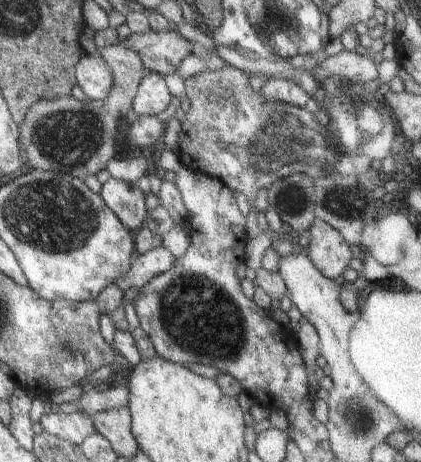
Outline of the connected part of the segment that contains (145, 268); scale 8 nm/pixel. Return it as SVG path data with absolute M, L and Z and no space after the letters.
M163 245L152 248L143 254L136 254L127 272L117 279L114 284L123 292L131 288L140 289L151 278L169 270L175 262L173 255Z

